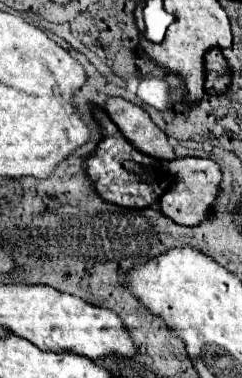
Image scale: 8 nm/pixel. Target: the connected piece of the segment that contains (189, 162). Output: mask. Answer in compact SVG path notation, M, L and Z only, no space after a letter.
M183 157L183 159L175 159L175 161L163 161L161 163L161 171L167 175L173 175L175 185L171 183L171 187L167 189L167 193L163 193L159 197L159 211L163 211L163 215L167 215L169 219L173 219L179 225L195 225L201 219L205 219L205 215L209 213L209 207L213 205L217 193L219 193L219 183L221 183L221 171L219 165L211 159L195 159L195 157Z

